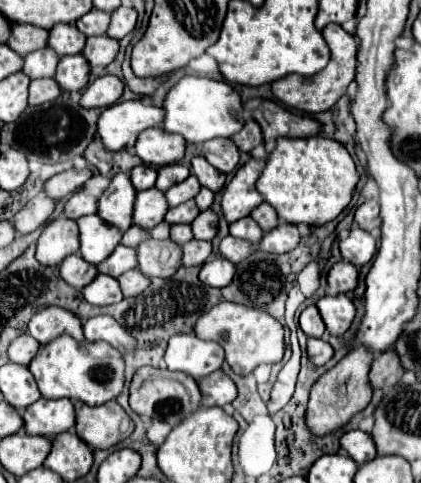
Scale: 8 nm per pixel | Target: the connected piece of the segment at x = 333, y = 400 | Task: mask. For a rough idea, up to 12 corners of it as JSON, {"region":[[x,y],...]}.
{"region":[[351,349],[317,379],[307,427],[325,437],[371,401],[373,355]]}

